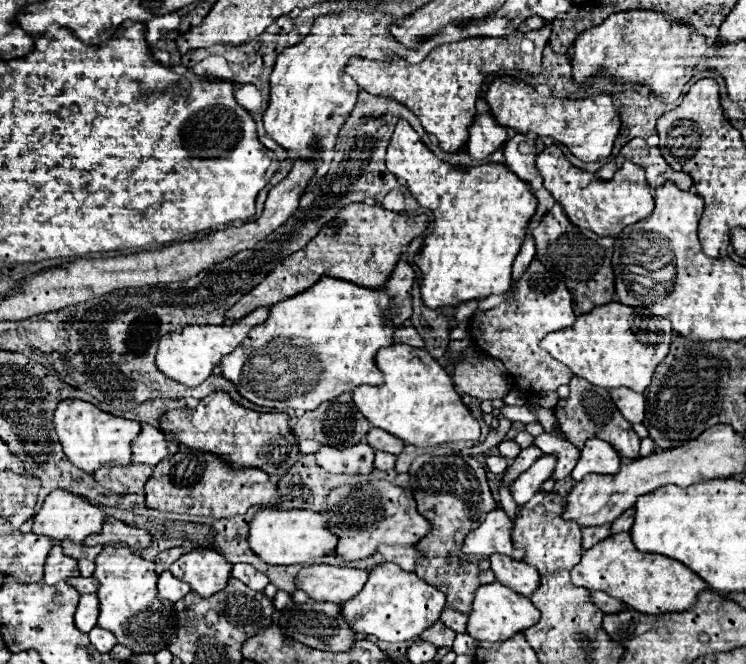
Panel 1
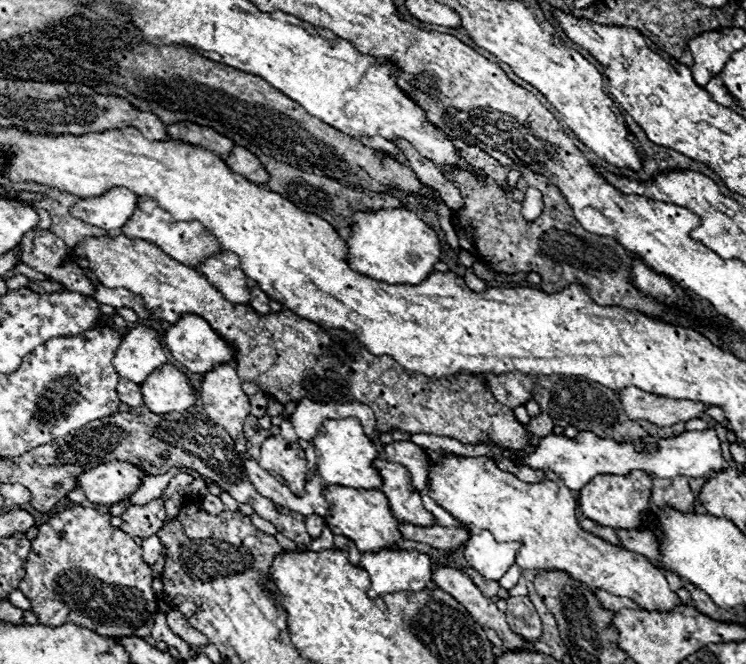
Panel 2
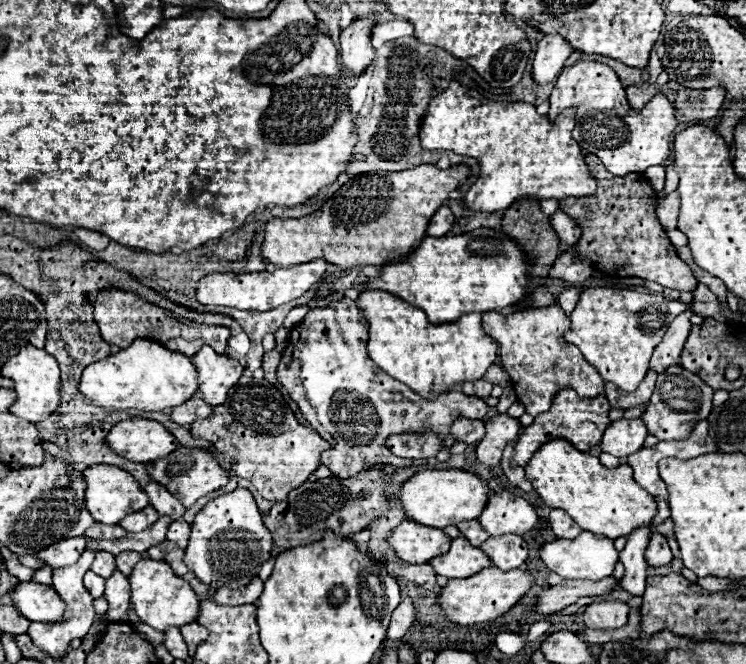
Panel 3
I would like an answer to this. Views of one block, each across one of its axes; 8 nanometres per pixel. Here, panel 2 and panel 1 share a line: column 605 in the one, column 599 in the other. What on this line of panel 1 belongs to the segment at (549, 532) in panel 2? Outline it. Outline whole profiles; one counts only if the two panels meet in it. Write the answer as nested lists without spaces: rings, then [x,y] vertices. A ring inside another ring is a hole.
[[[630,532],[612,534],[582,554],[582,560],[570,570],[572,582],[590,590],[602,590],[622,600],[632,610],[646,614],[660,614],[672,610],[686,610],[696,602],[696,596],[706,590],[706,582],[698,578],[688,566],[666,558],[662,554],[636,550]]]

